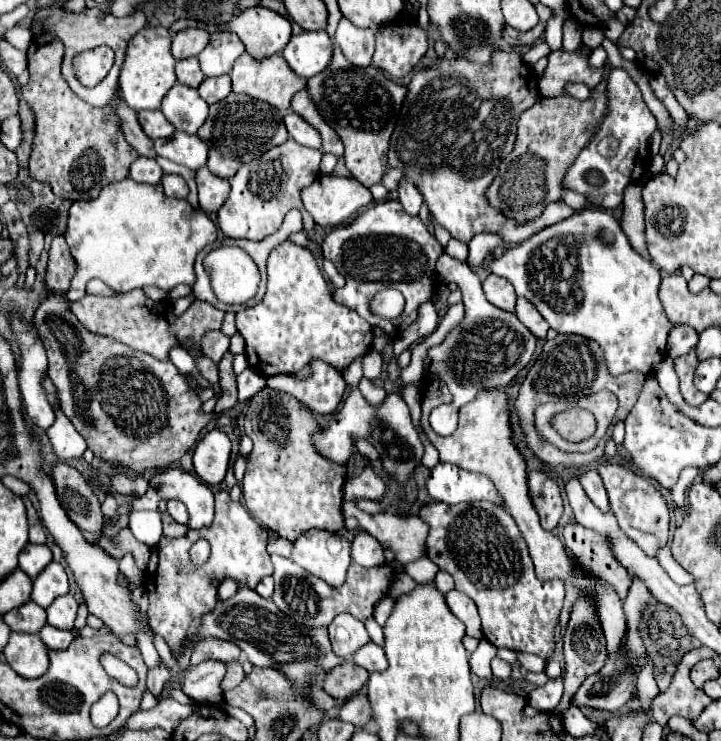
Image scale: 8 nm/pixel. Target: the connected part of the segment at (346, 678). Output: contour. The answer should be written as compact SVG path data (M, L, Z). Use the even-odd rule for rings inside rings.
M345 662L343 666L337 666L335 670L331 670L321 682L321 686L329 696L337 700L337 704L341 704L349 696L357 694L367 682L367 678L369 678L369 672L365 668L359 668L353 662Z

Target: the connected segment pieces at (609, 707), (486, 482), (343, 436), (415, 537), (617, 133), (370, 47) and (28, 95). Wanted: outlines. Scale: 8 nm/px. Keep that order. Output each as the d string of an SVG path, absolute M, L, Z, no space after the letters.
M607 658L601 672L589 676L571 700L573 706L587 706L605 712L617 712L633 694L635 680L629 670L623 670L621 662Z
M441 462L431 470L431 476L427 480L427 492L433 500L445 504L489 500L497 506L503 506L503 498L499 498L495 484L487 476L465 472L457 466Z
M351 388L345 406L331 416L331 420L325 426L319 426L319 430L313 434L311 442L315 446L315 450L319 450L319 454L323 454L327 460L337 462L337 464L349 464L349 460L353 458L353 448L355 442L359 438L365 438L371 446L375 446L379 450L379 454L385 458L384 471L393 476L397 476L397 480L403 484L409 476L409 472L419 464L421 456L423 456L423 446L419 442L417 430L411 424L411 416L409 416L409 408L405 404L403 398L399 398L399 394L387 394L387 398L379 404L379 406L371 406L365 396L355 388Z
M343 502L345 518L355 516L359 528L375 536L381 546L389 548L402 565L425 556L427 524L419 516L397 516L397 514L367 514L353 502Z
M613 68L607 80L607 114L601 122L595 138L589 142L587 148L581 150L575 164L569 168L565 176L567 188L581 192L591 204L601 206L605 210L617 208L623 202L623 190L633 184L641 182L649 162L649 138L657 130L655 116L649 112L641 98L639 86L623 68Z
M341 18L335 32L335 42L339 44L347 60L351 60L355 66L367 66L371 64L375 50L375 36L375 28L357 28L347 18Z
M53 34L31 40L27 50L29 82L21 94L35 114L35 142L29 160L33 178L47 182L55 196L65 200L91 200L97 192L129 176L129 166L137 158L135 148L123 138L111 108L93 108L75 96L61 76L63 44Z

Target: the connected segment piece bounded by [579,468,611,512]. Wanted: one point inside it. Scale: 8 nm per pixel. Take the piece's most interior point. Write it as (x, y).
(591, 483)

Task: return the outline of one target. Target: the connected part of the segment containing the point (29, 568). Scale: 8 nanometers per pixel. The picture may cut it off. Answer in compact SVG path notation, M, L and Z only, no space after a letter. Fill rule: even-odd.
M29 542L19 554L19 568L27 576L35 578L51 562L51 558L53 558L51 550L45 544L31 544Z

